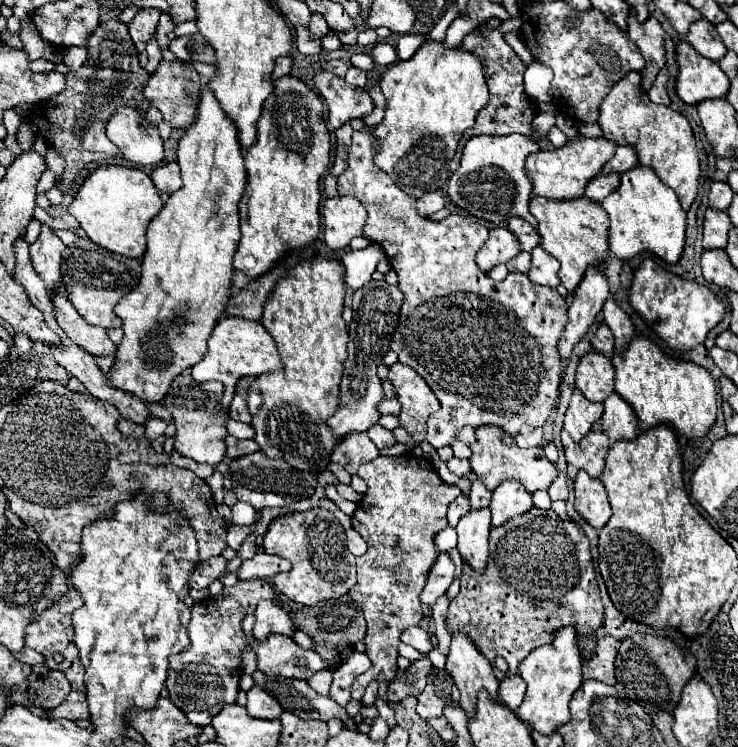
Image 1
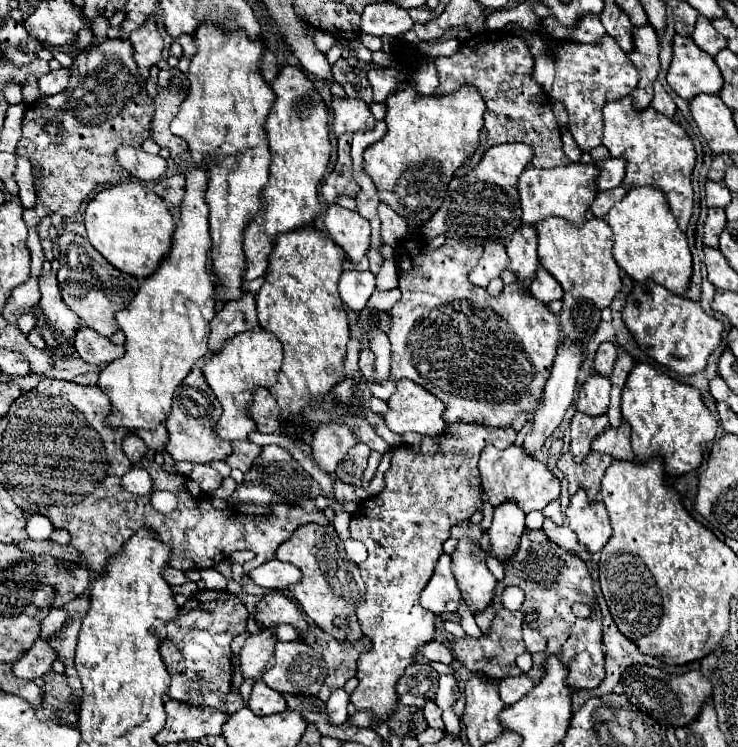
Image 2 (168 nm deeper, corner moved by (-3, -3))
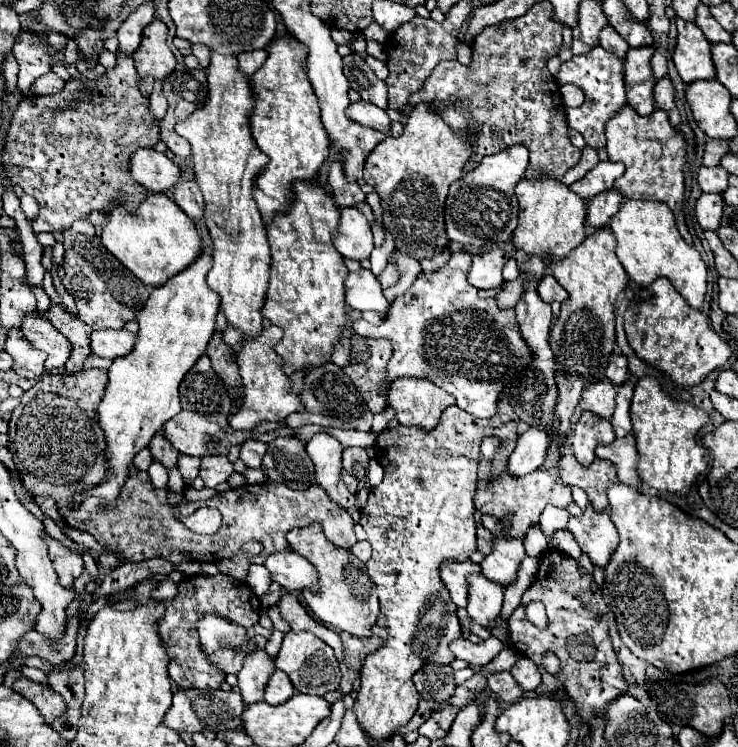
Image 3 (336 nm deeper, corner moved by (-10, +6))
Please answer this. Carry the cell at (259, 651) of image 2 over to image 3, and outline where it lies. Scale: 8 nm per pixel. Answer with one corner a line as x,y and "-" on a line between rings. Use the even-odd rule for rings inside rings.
256,647
246,655
242,671
238,673
238,687
244,699
244,705
264,699
264,687
270,675
274,673
274,669
276,669
274,657
270,657
264,649

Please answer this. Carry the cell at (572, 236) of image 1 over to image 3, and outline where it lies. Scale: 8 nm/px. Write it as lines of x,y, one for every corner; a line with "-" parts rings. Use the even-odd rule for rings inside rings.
608,227
596,229
588,235
574,251
562,259
546,259
550,273
568,291
568,299
562,303
562,311
550,331
550,347
556,357
556,385
558,405
556,413
560,419
558,433
566,437
570,431
570,417
580,401
584,387
602,381
608,365
608,355
614,349
614,313
612,305
616,295
626,289
628,273
616,257
614,233

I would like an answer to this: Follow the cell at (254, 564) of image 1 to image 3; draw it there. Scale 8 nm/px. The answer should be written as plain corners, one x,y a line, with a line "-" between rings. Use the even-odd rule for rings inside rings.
282,551
270,555
264,567
270,571
272,579
288,591
318,589
318,577
314,565
294,551

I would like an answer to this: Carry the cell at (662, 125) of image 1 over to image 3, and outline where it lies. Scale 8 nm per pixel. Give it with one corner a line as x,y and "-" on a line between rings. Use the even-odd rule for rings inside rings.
624,105
608,123
608,159
622,161
626,165
626,173
616,179
614,187
620,189
628,199
654,199
664,201
676,215
678,229
682,237
692,243
692,237
684,223
684,163
686,163
686,139
684,135
670,123
670,117
656,107
650,115
642,117
634,113
632,105

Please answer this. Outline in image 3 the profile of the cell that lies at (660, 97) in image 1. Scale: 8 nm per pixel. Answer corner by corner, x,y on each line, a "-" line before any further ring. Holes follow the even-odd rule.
662,77
662,81
656,81
654,101
656,101
656,105
660,109
664,109
670,115
672,125
680,123
680,113
678,113
676,103
674,103
674,85
672,85
672,81
668,77

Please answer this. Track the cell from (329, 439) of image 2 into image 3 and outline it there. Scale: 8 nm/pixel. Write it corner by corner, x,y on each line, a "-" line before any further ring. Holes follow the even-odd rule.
316,433
308,441
306,451
316,465
316,481
320,487
326,489
330,499
336,501
342,509
356,505
356,497
346,489
340,477
342,451
344,451
342,443
328,433

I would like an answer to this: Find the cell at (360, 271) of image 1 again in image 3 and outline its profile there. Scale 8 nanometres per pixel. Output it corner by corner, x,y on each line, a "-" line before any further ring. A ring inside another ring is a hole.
360,269
346,279
346,303
388,303
378,277
370,269

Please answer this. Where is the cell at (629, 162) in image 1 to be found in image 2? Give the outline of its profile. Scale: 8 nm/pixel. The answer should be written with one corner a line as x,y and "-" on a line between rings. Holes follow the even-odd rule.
607,158
601,162
595,162
595,166
599,168
599,176
595,180
595,188
599,192
611,190
623,184
623,174
625,174
623,158

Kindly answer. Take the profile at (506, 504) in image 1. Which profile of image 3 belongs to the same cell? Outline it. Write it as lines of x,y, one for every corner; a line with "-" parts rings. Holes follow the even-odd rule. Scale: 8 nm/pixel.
510,513
510,517
504,517
498,523
500,535
494,535
492,553
486,555
486,559
482,561
482,573
486,577
498,581
500,585
508,585
516,577
516,571
518,571
522,559
526,557
524,539
510,537
510,533
506,531
506,529
510,529
512,517
514,515

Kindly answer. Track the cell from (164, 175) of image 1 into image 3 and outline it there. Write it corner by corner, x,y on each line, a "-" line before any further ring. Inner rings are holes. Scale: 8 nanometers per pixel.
184,179
178,181
176,187
172,189
172,199
178,203
178,207
190,217
190,219
200,219
204,213
204,199
198,183
194,179

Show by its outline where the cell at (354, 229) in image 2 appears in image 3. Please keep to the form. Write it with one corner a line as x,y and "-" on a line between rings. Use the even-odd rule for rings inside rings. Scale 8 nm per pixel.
340,209
340,225
334,235
334,247
342,257
362,261
374,249
372,227
360,209

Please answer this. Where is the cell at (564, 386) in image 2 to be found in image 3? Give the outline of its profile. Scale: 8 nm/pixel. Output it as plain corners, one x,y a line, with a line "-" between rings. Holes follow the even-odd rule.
530,427
524,435
520,435
516,449
508,459
508,471
512,475
526,475
538,467
542,467
546,451
550,447
550,435
542,427

